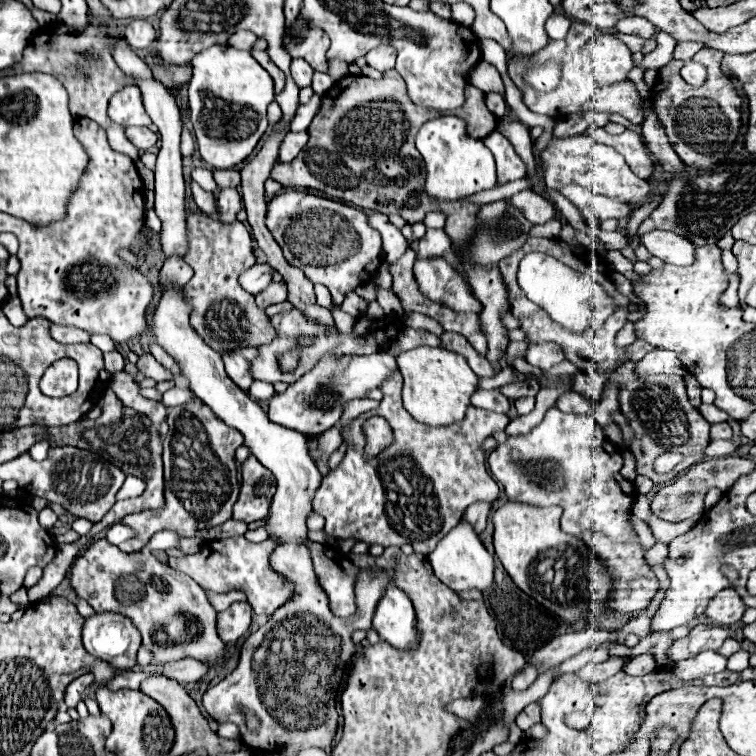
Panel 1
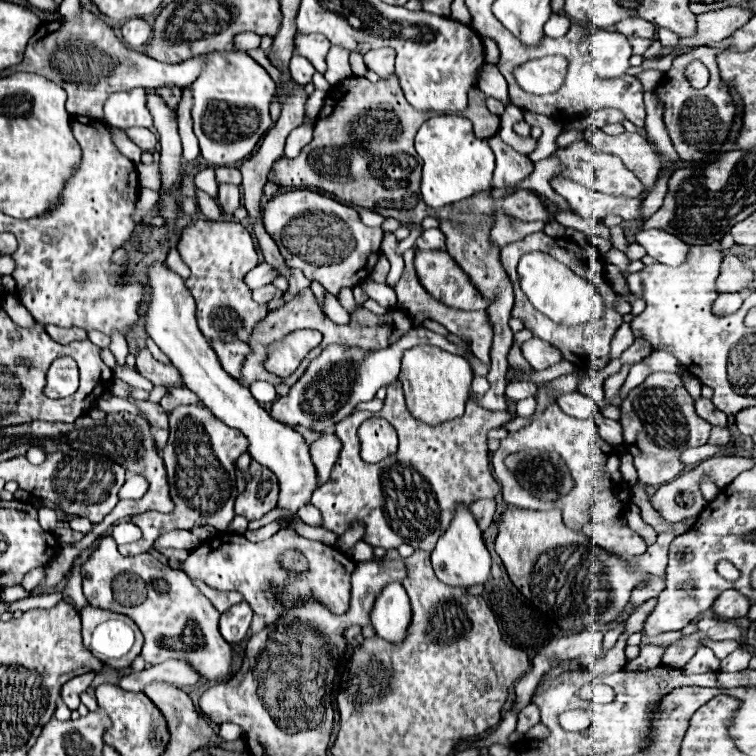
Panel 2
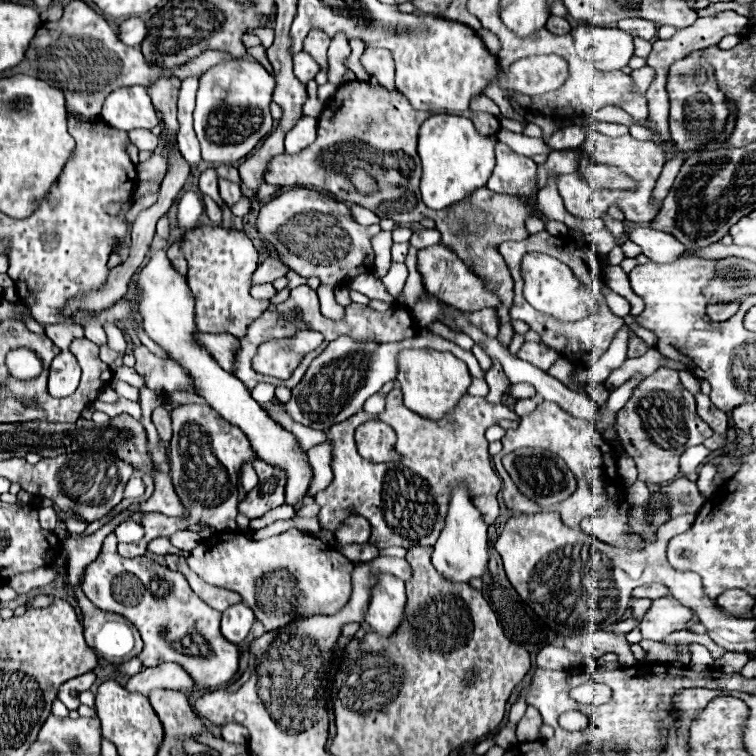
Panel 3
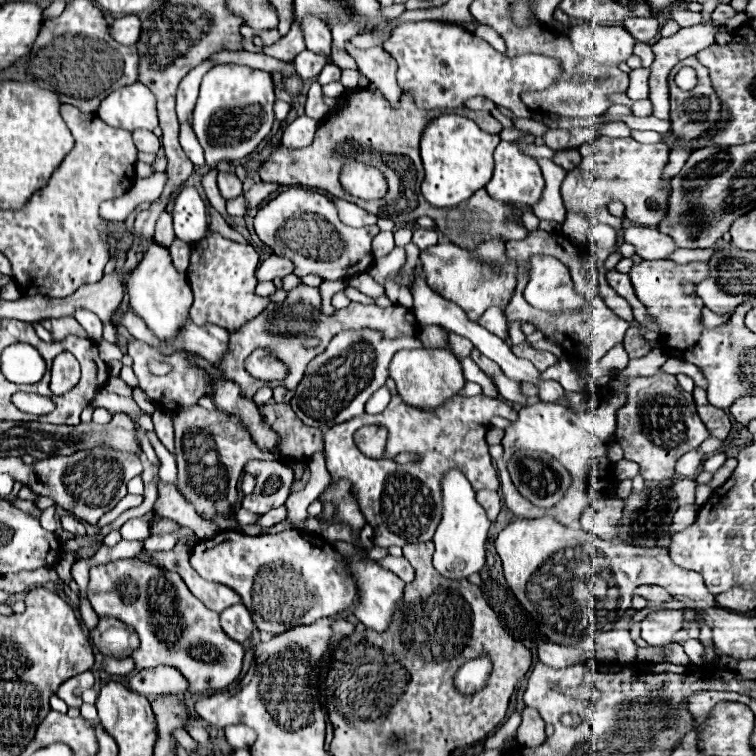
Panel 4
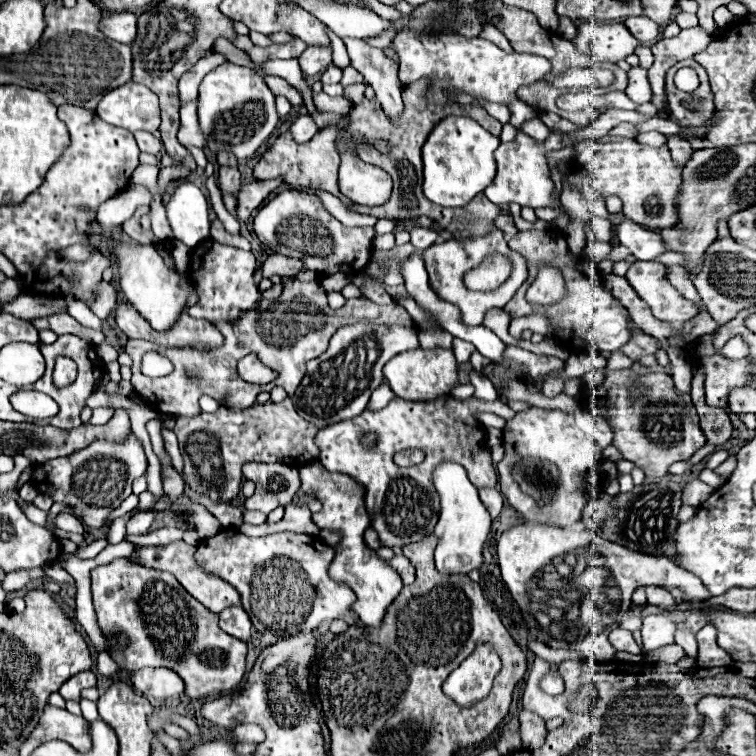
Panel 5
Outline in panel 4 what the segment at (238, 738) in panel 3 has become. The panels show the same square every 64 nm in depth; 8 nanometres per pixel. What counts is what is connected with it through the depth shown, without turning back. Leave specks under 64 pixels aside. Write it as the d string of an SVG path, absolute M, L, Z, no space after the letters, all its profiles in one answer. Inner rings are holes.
M226 726L224 728L224 734L226 734L226 742L234 748L246 748L246 746L252 746L252 740L254 740L254 730L248 728L248 726Z

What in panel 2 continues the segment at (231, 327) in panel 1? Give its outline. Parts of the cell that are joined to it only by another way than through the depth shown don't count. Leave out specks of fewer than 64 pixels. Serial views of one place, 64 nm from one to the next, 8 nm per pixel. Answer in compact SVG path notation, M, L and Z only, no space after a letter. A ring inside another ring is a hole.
M194 218L182 230L178 252L192 270L192 276L186 280L186 288L196 300L196 322L200 332L208 340L250 342L254 328L268 314L264 304L252 300L252 292L242 280L244 274L258 264L258 254L250 232L238 222Z

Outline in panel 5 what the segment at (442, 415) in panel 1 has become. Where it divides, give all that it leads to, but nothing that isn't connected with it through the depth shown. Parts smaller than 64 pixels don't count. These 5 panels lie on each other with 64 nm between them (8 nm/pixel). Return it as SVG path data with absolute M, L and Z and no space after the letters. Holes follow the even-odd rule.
M416 348L416 350L396 354L384 366L384 378L390 382L390 388L400 398L410 400L410 402L432 402L440 396L450 394L452 388L456 388L456 384L458 384L458 362L456 362L452 350Z

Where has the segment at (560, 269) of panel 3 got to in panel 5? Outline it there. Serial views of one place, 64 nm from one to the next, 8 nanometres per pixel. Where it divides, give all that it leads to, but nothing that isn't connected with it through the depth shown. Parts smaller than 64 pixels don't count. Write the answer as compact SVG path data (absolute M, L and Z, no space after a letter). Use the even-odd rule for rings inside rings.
M542 264L526 292L526 300L538 306L552 306L566 298L566 282L558 266Z

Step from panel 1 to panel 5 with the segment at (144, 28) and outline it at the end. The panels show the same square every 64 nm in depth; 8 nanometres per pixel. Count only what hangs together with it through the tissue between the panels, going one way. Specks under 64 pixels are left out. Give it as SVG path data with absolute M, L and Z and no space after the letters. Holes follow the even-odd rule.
M120 12L120 14L110 14L102 18L100 30L104 34L120 44L132 44L136 38L136 16L132 12Z

